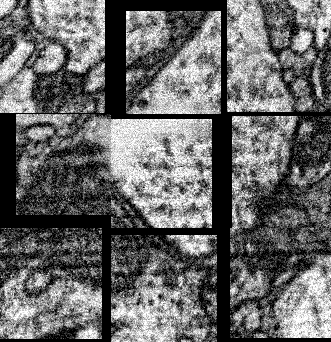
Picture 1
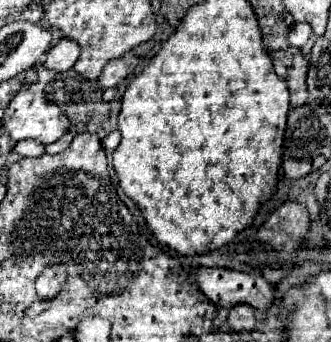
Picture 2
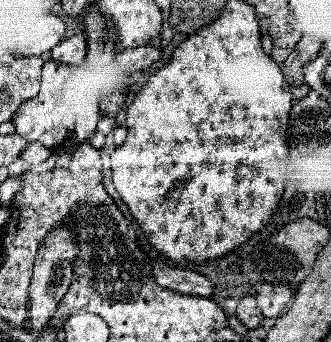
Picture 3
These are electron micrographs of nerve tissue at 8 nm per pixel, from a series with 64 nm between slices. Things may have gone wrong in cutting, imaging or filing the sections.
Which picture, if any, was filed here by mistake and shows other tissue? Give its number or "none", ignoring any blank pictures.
none

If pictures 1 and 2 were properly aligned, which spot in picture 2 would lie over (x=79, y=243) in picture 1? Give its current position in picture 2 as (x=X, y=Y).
(x=85, y=246)

